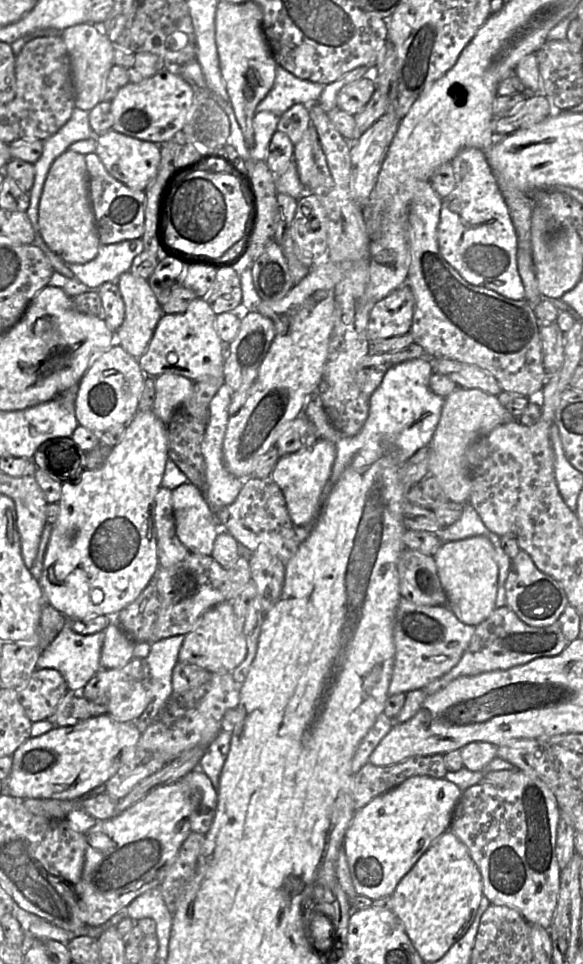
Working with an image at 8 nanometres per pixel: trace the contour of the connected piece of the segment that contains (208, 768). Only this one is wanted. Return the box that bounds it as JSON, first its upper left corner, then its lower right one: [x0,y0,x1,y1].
[197,731,231,795]

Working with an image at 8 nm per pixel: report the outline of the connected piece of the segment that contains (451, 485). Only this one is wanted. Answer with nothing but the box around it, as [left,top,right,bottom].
[429,386,515,504]

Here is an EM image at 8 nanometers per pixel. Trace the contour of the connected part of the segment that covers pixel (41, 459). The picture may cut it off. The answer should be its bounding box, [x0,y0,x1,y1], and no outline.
[32,436,86,483]

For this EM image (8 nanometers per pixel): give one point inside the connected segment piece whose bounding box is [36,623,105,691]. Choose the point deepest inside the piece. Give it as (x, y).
(77, 657)

